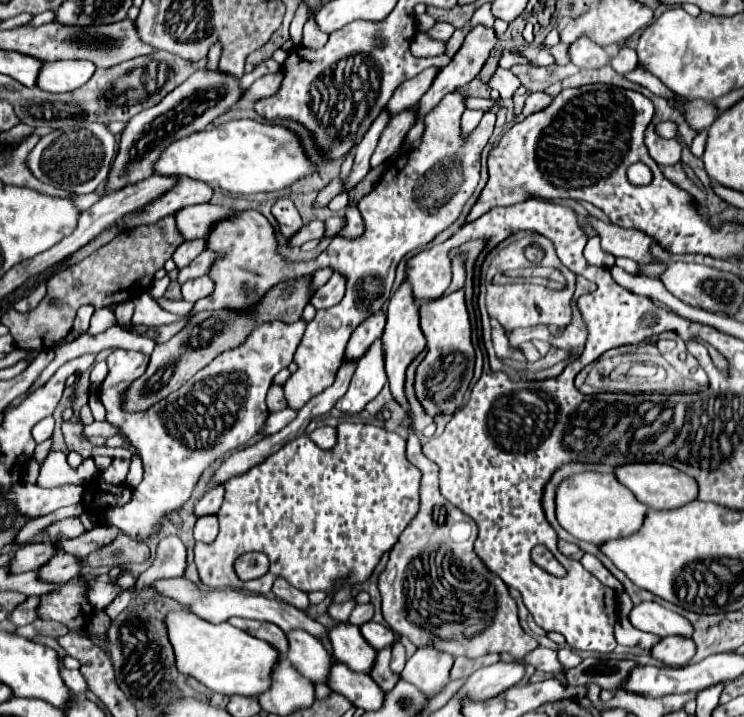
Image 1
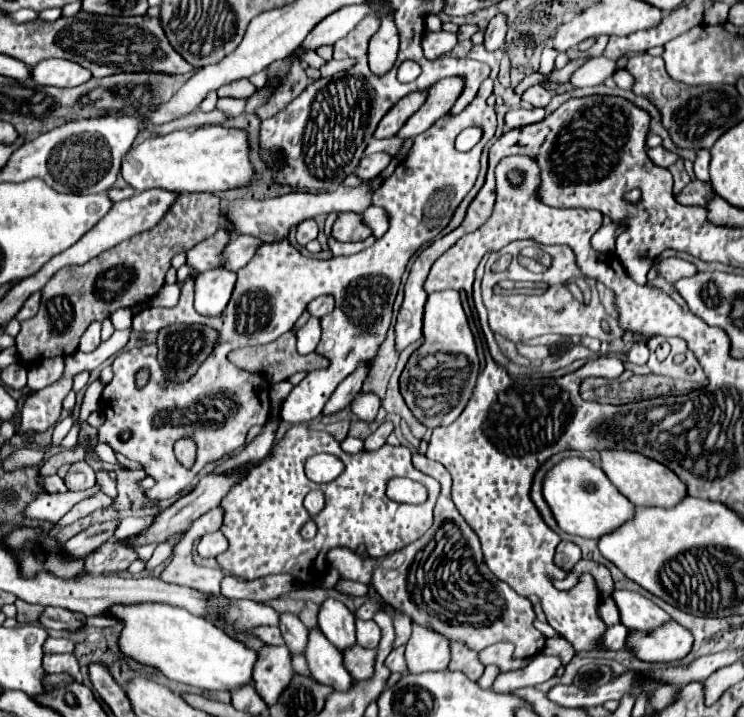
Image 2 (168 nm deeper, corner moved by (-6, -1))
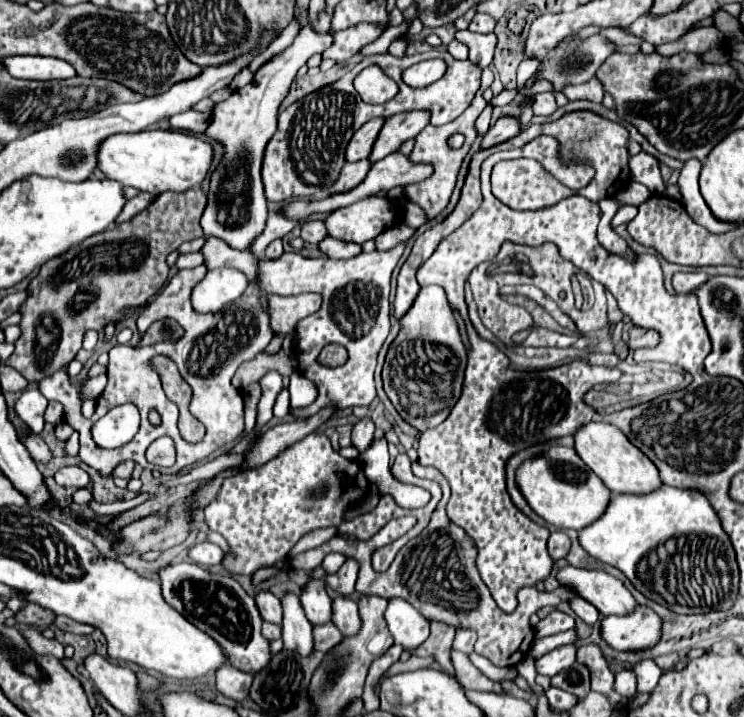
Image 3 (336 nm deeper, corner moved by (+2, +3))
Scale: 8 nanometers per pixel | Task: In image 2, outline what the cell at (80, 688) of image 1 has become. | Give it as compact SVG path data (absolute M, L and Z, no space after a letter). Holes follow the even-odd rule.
M46 654L44 656L44 670L48 674L58 674L58 672L68 672L72 678L82 682L82 672L80 664L74 654Z

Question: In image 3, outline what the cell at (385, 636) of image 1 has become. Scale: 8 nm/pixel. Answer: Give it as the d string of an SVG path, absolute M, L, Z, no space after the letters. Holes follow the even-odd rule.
M336 598L334 600L334 616L332 616L334 626L344 634L344 636L356 636L362 628L360 616L358 616L358 606L350 598Z

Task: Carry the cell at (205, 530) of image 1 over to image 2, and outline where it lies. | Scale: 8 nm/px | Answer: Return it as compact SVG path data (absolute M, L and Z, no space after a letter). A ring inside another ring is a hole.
M218 530L218 532L212 532L212 534L206 534L200 542L198 542L198 554L202 558L216 558L218 554L222 554L224 550L228 548L228 540L224 538L224 534Z

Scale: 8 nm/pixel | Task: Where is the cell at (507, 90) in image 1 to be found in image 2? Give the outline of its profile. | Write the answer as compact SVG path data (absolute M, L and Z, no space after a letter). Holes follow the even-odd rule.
M530 86L524 94L522 94L522 100L524 102L530 102L534 108L546 108L552 100L552 92L542 88L542 86Z

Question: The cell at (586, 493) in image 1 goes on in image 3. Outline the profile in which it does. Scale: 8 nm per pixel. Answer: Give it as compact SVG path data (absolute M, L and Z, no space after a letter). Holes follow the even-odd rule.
M552 446L542 456L526 460L516 472L516 482L530 508L556 528L582 530L590 526L606 512L612 498L612 492L600 482L600 478L580 462L576 450L564 446Z

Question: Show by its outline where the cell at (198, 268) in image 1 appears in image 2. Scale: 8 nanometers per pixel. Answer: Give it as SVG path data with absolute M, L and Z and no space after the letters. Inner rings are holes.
M242 234L242 236L238 236L238 238L234 238L228 246L226 246L226 250L224 250L224 256L228 258L228 270L240 270L242 266L246 266L250 260L252 260L252 256L256 254L256 250L260 248L260 244L264 244L260 238L256 238L256 236L248 236L248 234Z

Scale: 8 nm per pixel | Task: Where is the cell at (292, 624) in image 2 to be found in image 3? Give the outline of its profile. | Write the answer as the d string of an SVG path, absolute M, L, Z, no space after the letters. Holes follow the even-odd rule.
M272 592L256 594L256 606L260 610L262 620L268 620L272 624L282 626L282 602Z

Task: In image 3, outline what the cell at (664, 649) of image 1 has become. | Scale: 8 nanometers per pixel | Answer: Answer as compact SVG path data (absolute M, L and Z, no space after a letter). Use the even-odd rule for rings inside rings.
M646 606L628 616L606 616L602 620L602 638L620 652L650 650L662 638L662 618Z

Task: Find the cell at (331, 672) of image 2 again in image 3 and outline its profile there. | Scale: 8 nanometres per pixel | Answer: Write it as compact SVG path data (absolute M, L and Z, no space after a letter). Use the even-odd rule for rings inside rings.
M286 594L282 606L284 606L284 622L282 622L284 648L300 656L310 656L314 652L312 622L306 618L300 600L294 594Z

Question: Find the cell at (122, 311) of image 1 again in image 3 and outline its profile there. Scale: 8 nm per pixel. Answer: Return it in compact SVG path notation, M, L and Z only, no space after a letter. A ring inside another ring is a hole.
M34 388L32 390L24 390L22 396L14 404L16 414L28 426L32 426L32 430L36 434L40 434L42 428L44 428L44 410L46 410L46 406L48 406L48 400Z

